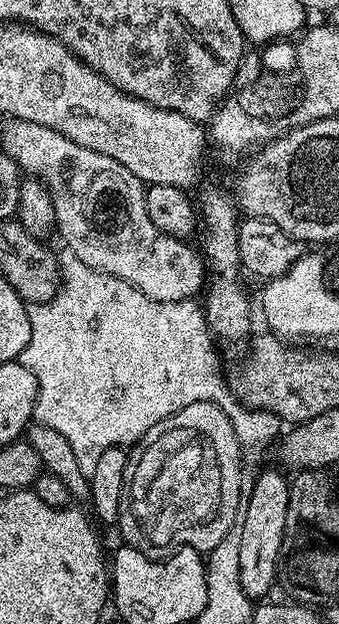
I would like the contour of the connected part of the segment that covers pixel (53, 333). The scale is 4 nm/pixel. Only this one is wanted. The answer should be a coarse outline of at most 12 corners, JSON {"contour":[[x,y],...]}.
{"contour":[[59,254],[18,360],[88,478],[162,419],[242,406],[199,300]]}

